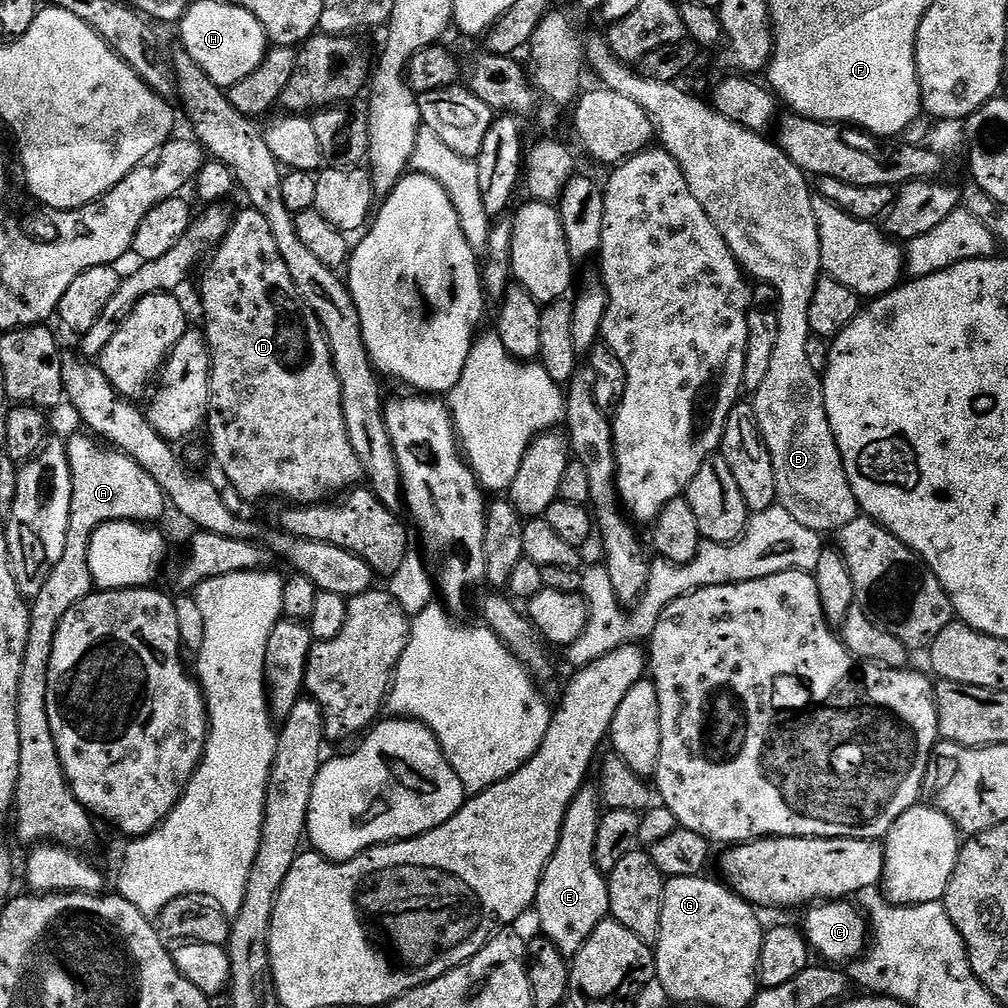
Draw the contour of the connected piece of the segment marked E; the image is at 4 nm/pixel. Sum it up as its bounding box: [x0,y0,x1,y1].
[534,786,610,958]

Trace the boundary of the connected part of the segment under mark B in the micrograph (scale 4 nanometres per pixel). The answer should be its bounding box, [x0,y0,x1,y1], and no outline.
[584,35,860,534]

